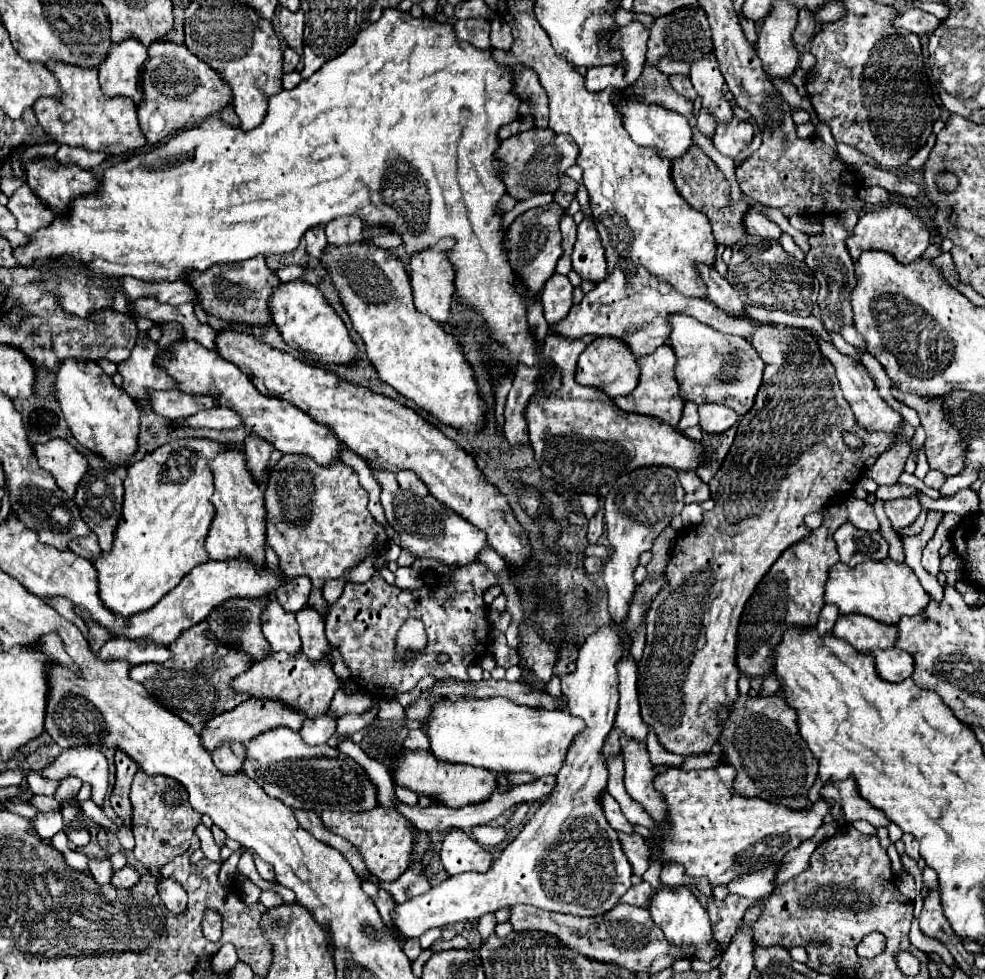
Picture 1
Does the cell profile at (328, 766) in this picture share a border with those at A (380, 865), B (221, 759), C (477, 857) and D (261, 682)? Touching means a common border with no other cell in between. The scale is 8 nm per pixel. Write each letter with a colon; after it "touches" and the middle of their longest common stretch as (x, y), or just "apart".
A: touches (349, 812)
B: touches (243, 760)
C: apart
D: apart

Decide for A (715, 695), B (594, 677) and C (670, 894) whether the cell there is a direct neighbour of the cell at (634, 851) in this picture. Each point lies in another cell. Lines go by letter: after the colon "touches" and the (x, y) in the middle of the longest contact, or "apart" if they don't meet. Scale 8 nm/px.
A: apart
B: touches (624, 853)
C: apart

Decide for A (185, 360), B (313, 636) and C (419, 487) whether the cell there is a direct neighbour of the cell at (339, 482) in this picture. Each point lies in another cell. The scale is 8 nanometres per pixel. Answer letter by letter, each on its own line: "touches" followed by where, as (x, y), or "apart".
A: touches (310, 457)
B: touches (316, 610)
C: apart

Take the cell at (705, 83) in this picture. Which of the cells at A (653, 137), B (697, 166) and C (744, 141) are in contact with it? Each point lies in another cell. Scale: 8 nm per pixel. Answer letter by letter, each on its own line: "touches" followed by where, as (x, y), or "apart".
A: apart
B: apart
C: touches (726, 123)

